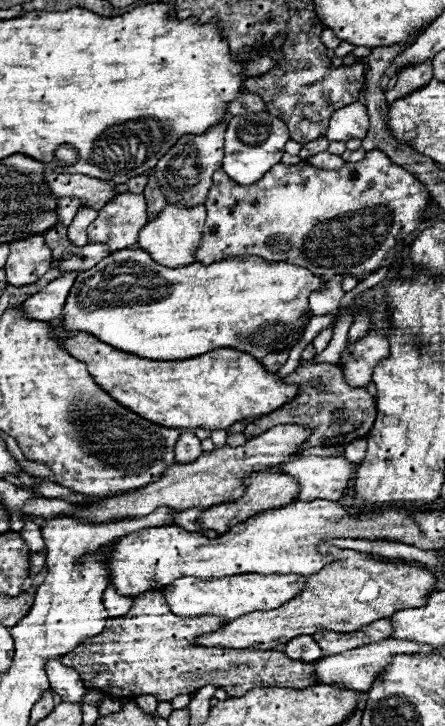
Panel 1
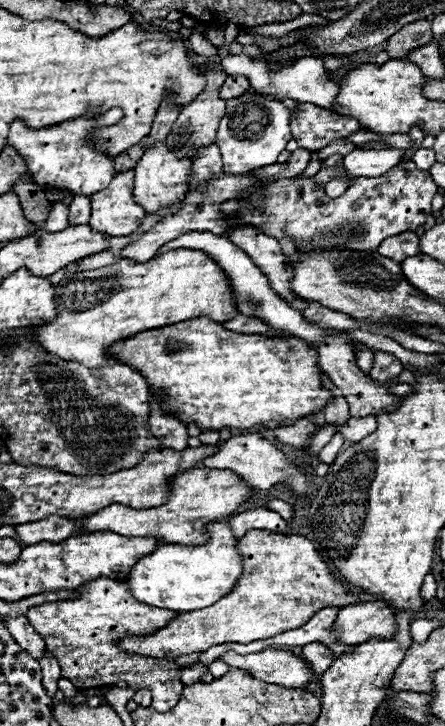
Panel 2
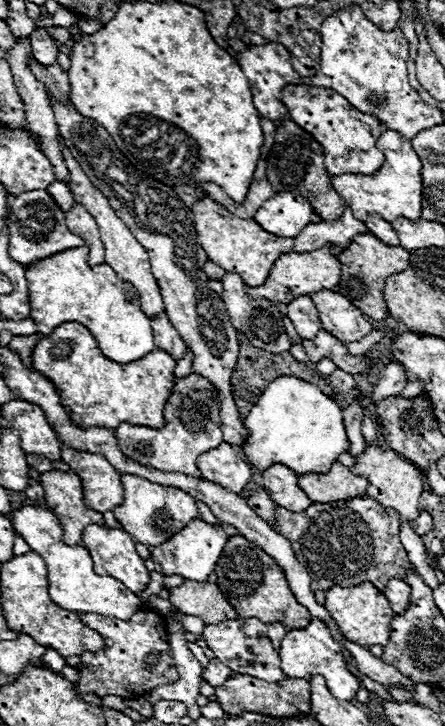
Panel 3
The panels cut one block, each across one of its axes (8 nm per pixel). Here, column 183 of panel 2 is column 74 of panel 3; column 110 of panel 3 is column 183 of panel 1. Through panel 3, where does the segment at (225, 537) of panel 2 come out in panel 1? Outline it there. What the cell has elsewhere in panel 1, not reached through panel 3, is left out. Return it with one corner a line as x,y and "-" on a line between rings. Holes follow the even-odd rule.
238,574
220,580
200,580
200,578
178,578
174,584
162,588
162,594
172,606
176,616
220,616
226,620
236,620
256,610
272,610
286,604
290,596
298,596
304,590
306,576
300,574

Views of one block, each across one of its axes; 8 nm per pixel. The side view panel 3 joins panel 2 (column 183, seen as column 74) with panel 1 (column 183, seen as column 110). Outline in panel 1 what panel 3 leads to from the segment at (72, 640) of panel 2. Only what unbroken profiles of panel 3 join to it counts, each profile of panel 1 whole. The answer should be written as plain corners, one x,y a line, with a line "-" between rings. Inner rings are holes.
150,590
134,598
134,606
126,616
110,618
104,632
86,638
68,656
62,656
60,662
82,674
88,690
100,690
114,698
152,694
160,702
170,702
180,694
194,694
206,684
224,688
230,698
240,698
244,692
264,686
304,690
318,684
314,664
290,660
284,652
200,648
200,644
196,644
198,636
218,632
224,624
226,620
218,616
176,616
166,606
164,594

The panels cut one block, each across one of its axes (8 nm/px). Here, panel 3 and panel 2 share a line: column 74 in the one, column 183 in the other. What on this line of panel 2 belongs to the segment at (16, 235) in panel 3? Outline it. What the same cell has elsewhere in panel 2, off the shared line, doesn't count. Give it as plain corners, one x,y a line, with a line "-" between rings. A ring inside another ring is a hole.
188,232
168,244
164,244
164,248
160,248
158,254
164,254
164,252
170,252
170,250
178,250
178,248
192,248
192,250
204,250
208,252
218,266
224,268
224,272
228,274
230,282
232,282
232,290
234,290
234,300
240,308
240,314
244,316
256,316
256,318
262,318
266,324
270,324
272,328
278,328
278,330
286,330
286,332
292,332
296,338
300,340
306,340
306,342
314,342
314,340
324,340
330,330
328,328
318,328
318,326
312,326
308,322
304,322
304,316
302,312
294,310
292,306
288,306
282,298
278,298
270,286
268,286
268,280
266,276
258,270
258,266
236,246
232,244
226,236
216,236
216,234
210,234
210,232

